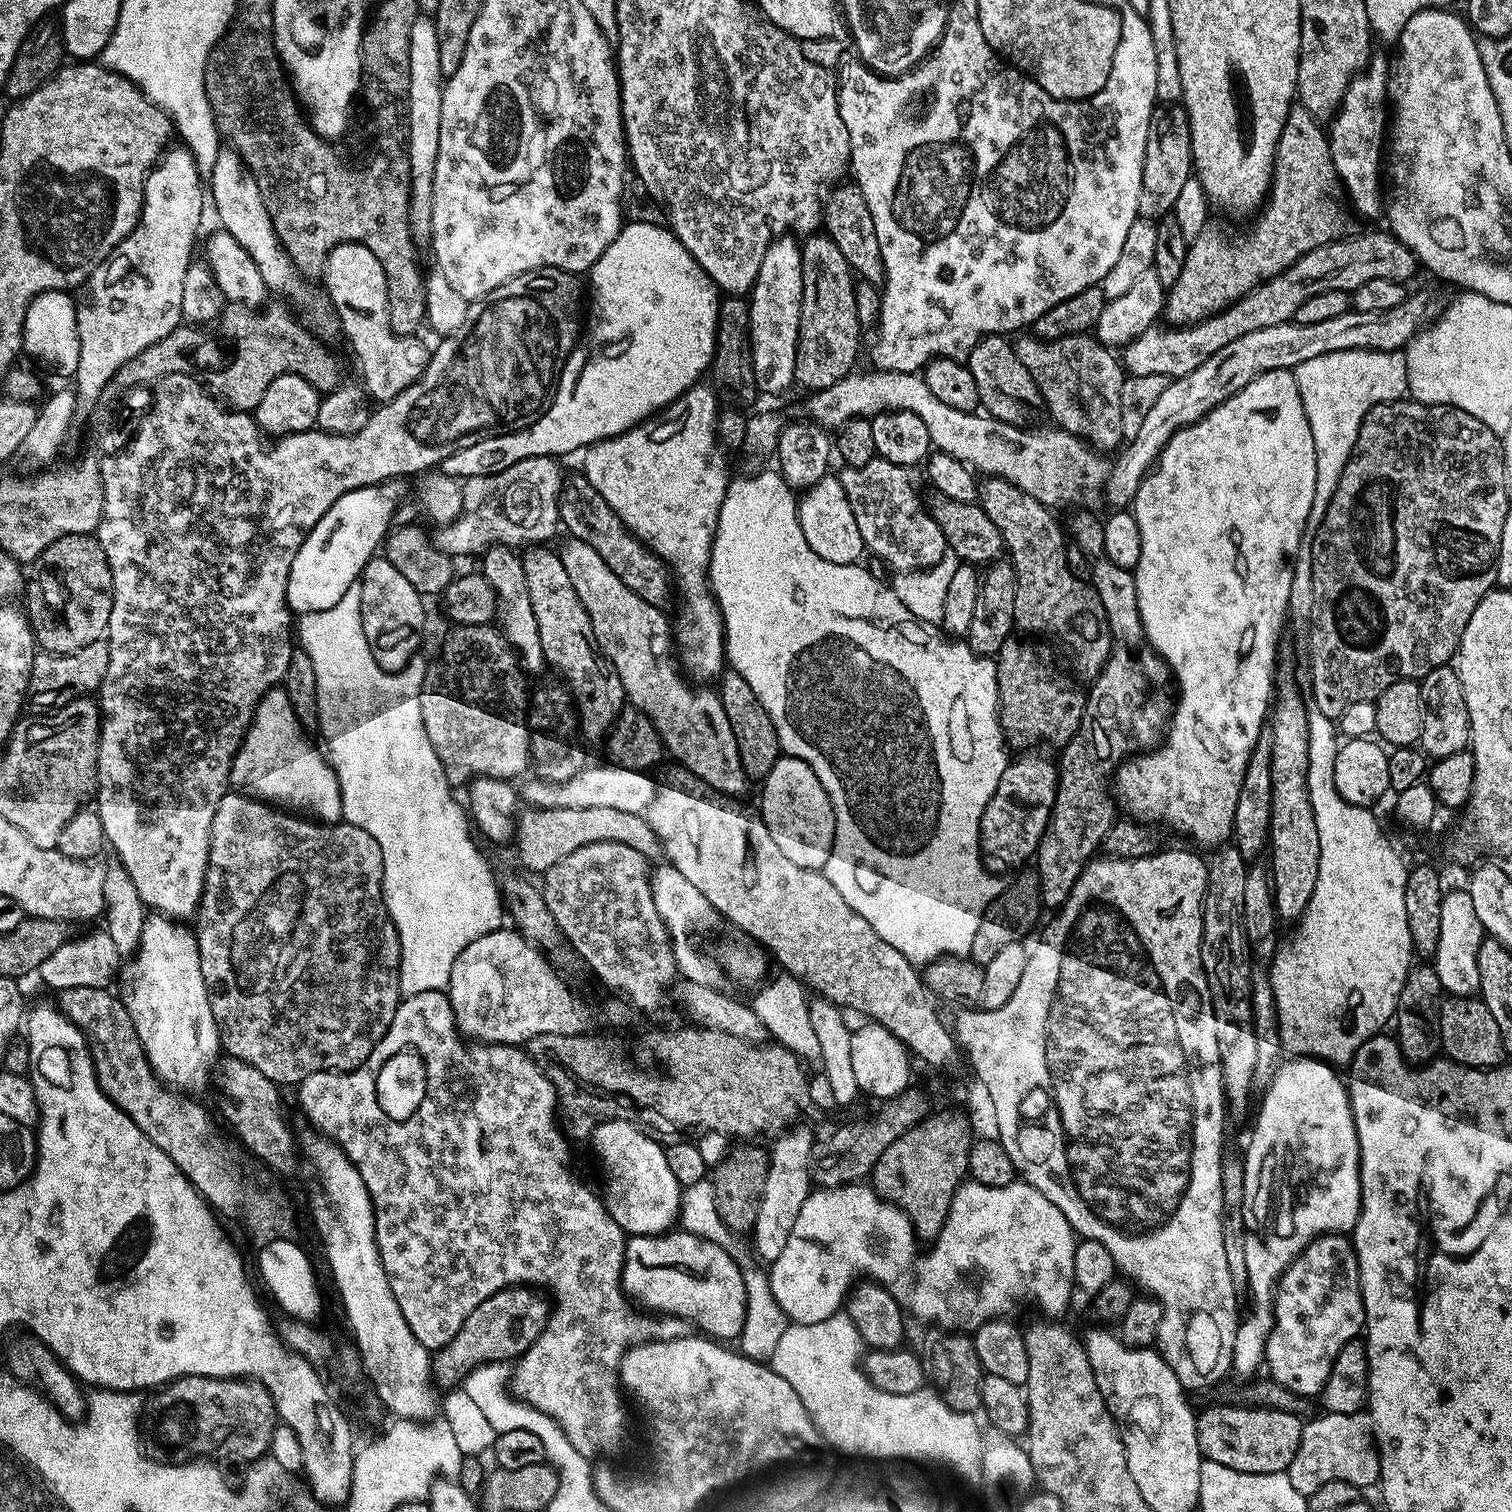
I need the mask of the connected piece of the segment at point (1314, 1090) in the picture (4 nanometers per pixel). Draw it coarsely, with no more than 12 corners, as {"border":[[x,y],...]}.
{"border":[[1288,1058],[1244,1158],[1248,1317],[1265,1363],[1280,1276],[1360,1213],[1348,1085]]}

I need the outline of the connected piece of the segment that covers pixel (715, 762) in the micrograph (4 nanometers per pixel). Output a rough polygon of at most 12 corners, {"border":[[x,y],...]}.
{"border":[[586,542],[558,548],[627,703],[724,798],[750,781],[661,609]]}

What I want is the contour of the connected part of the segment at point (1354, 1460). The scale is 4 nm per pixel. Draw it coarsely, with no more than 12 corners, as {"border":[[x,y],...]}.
{"border":[[1367,1411],[1308,1420],[1287,1474],[1304,1497],[1330,1476],[1342,1446],[1344,1476],[1367,1490],[1380,1479],[1366,1444]]}

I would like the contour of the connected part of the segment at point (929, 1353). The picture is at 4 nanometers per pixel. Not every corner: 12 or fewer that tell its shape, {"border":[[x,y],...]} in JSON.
{"border":[[938,1326],[918,1352],[955,1412],[977,1413],[984,1371],[971,1337]]}

